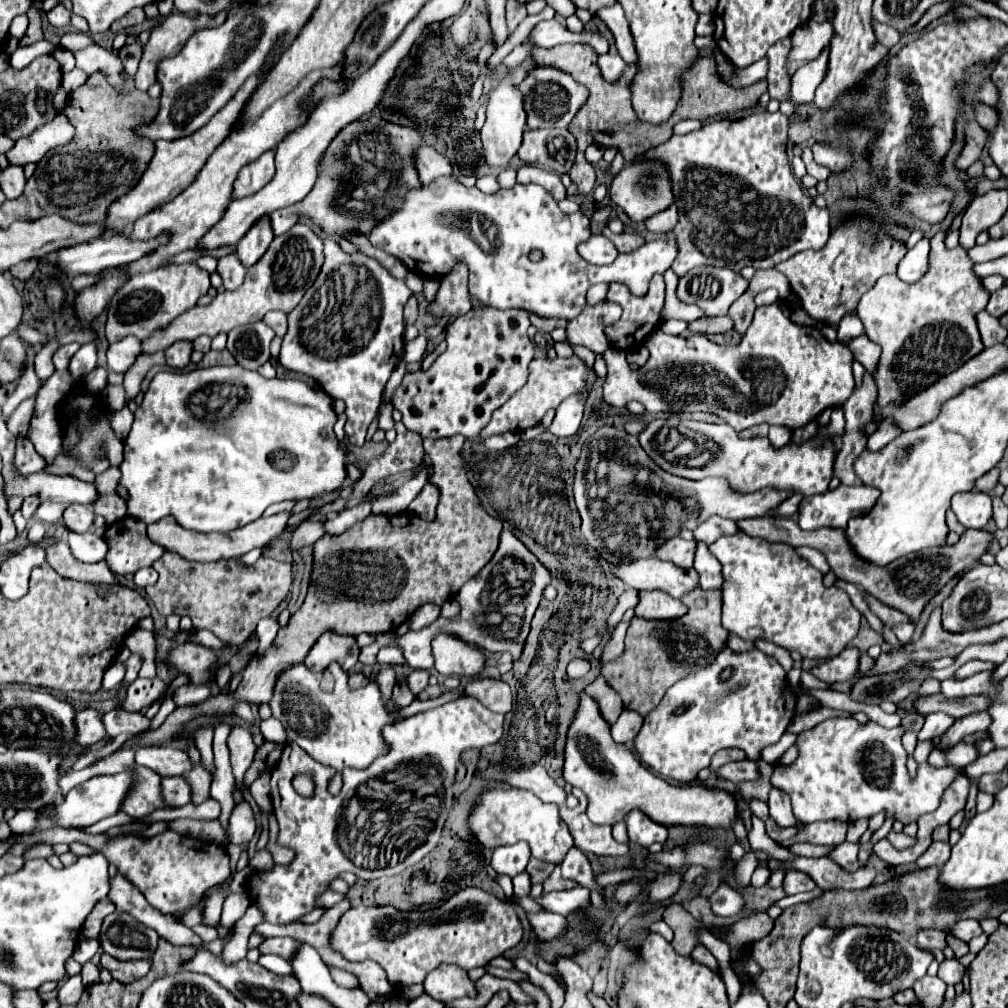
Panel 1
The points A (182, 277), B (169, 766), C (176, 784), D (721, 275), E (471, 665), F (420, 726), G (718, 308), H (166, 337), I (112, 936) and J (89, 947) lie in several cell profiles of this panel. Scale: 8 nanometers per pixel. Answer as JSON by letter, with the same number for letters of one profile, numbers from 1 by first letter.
{"A":1,"B":2,"C":3,"D":4,"E":5,"F":6,"G":4,"H":7,"I":8,"J":9}

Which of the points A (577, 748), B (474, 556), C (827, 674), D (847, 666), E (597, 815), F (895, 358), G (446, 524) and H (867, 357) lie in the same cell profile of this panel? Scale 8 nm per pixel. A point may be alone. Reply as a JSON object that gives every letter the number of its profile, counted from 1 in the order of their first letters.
{"A":1,"B":2,"C":3,"D":3,"E":1,"F":4,"G":2,"H":5}

